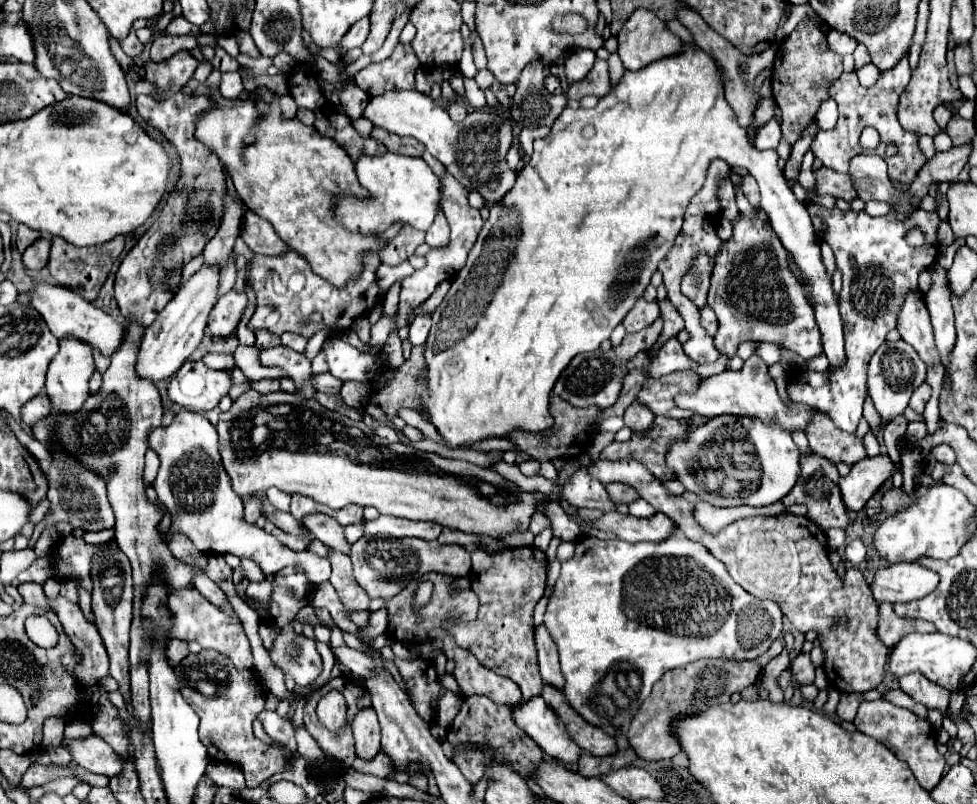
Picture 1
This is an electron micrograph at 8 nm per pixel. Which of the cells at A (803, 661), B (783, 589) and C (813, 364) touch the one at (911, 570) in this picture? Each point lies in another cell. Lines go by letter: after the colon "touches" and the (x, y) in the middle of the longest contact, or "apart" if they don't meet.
A: apart
B: touches (872, 596)
C: apart

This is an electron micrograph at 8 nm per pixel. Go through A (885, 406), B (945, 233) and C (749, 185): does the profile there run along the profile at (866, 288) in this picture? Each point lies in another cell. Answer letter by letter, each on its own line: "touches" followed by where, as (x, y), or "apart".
A: touches (868, 365)
B: touches (935, 233)
C: apart

